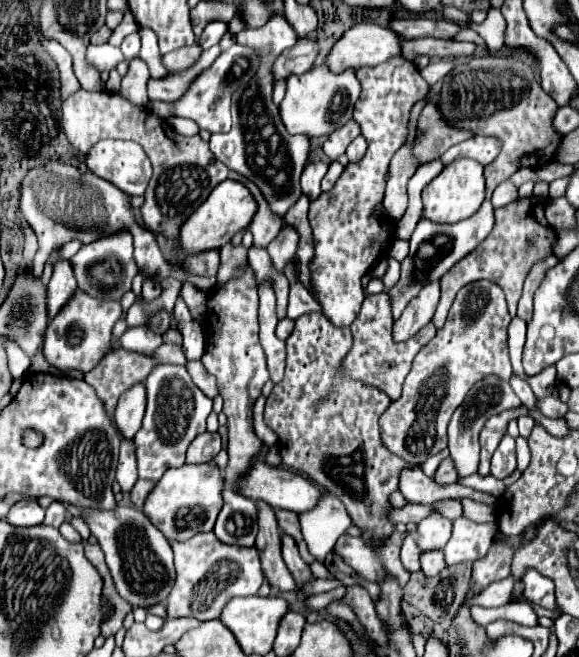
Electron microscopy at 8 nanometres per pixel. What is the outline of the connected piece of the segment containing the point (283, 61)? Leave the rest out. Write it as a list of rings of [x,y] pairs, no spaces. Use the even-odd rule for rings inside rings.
[[[301,37],[295,47],[291,47],[289,51],[283,51],[273,67],[275,79],[281,77],[289,77],[293,73],[305,73],[307,69],[313,67],[313,61],[319,53],[319,45],[315,39],[311,37]]]

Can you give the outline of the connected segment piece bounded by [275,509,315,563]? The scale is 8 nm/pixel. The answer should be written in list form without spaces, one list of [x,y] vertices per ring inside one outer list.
[[[277,509],[275,510],[275,515],[277,515],[277,519],[279,519],[279,527],[281,527],[281,531],[283,531],[283,533],[287,533],[287,535],[291,535],[291,537],[297,541],[297,545],[299,545],[299,551],[301,551],[301,557],[303,557],[307,563],[313,563],[315,559],[309,555],[309,551],[307,551],[307,545],[305,545],[305,541],[303,541],[303,535],[301,535],[301,527],[299,527],[297,513],[293,513],[293,511]]]

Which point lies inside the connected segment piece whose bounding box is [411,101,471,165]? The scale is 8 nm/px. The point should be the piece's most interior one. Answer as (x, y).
(435, 136)

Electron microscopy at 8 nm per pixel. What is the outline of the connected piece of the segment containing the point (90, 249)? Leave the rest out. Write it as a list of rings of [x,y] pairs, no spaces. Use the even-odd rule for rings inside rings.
[[[105,235],[89,245],[83,245],[71,259],[75,279],[79,281],[79,289],[87,295],[93,295],[97,299],[113,299],[121,301],[121,297],[131,289],[131,283],[135,279],[137,263],[133,263],[133,235]],[[91,265],[97,265],[95,275],[87,275]]]

